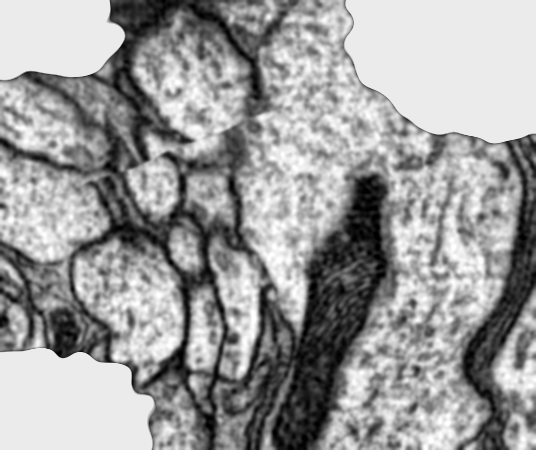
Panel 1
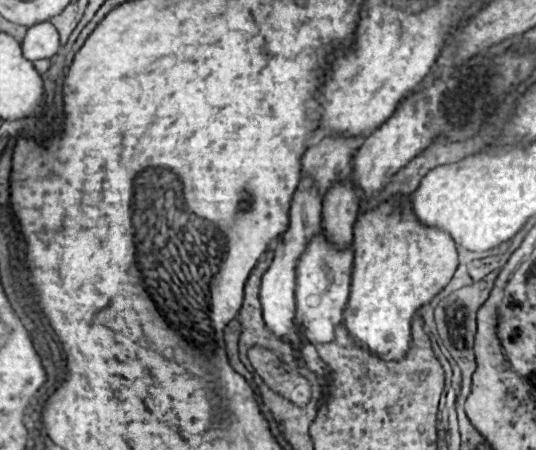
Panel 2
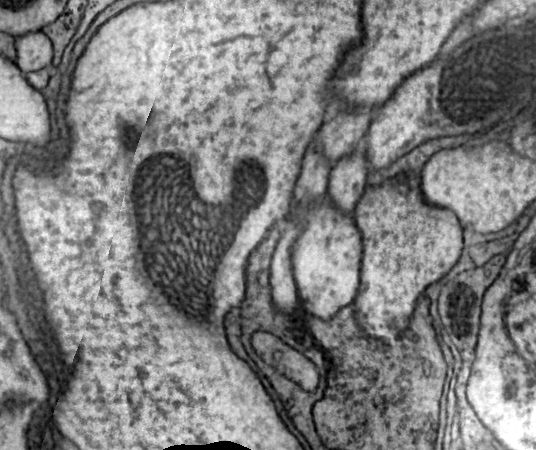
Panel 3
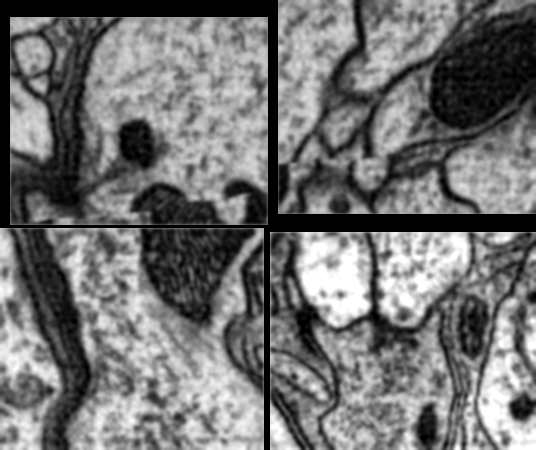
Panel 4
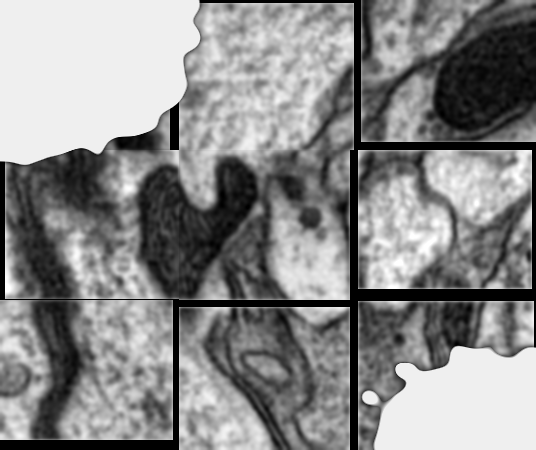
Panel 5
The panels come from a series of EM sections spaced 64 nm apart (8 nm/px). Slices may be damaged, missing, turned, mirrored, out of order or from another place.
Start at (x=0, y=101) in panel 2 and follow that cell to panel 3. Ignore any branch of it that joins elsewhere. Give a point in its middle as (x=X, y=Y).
(x=11, y=108)

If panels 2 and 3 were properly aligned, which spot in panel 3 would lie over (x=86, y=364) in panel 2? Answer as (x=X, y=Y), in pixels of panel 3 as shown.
(x=90, y=351)

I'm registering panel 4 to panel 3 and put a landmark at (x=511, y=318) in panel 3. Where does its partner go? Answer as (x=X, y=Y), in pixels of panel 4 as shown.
(x=520, y=336)

